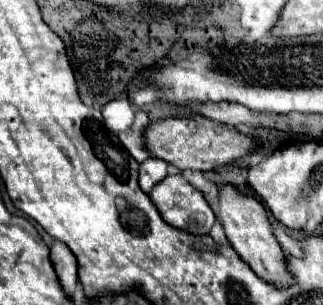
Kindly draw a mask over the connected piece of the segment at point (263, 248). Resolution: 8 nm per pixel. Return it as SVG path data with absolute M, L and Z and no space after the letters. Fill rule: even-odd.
M221 186L219 200L217 200L217 216L223 224L225 234L231 242L231 246L235 248L235 252L241 256L243 262L247 262L251 266L251 270L259 278L263 278L265 282L269 282L277 288L285 288L295 282L293 276L289 274L285 252L281 250L277 238L273 236L267 212L259 200L249 198L249 196L241 196L237 192L237 188L233 188L233 186Z

